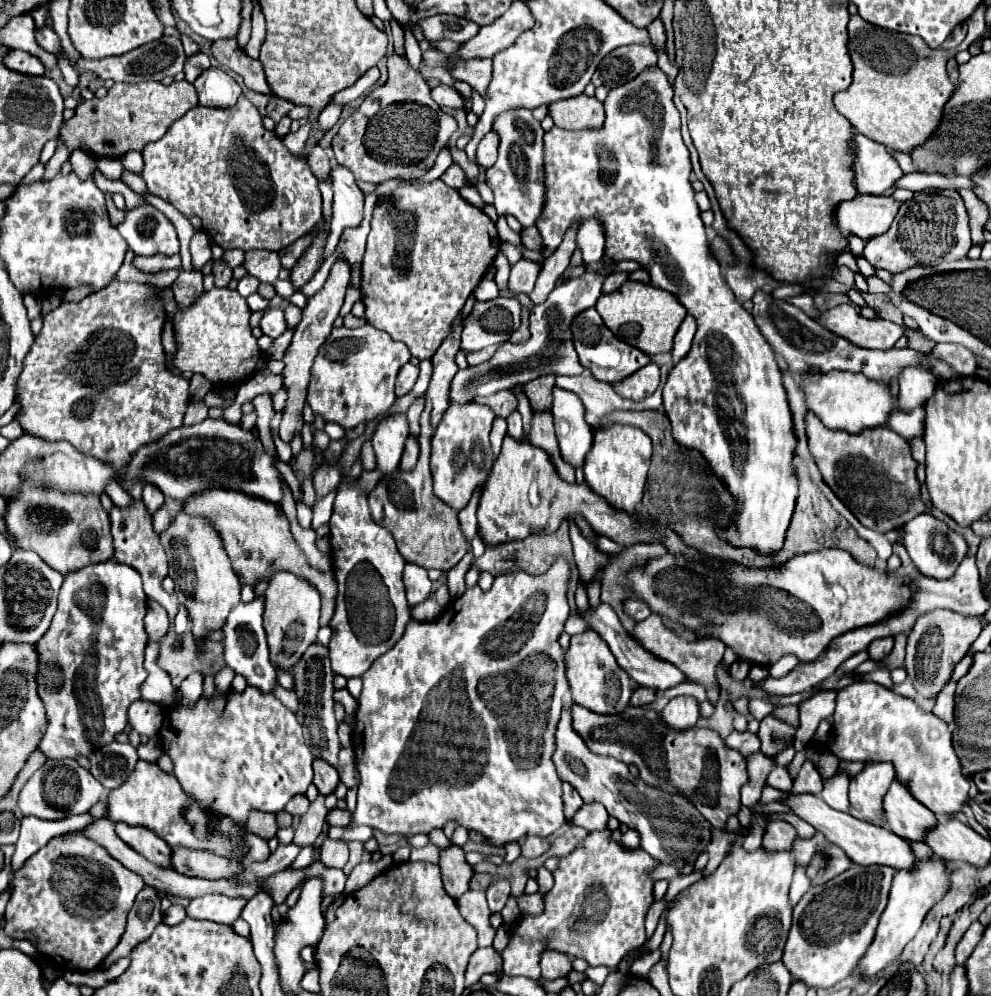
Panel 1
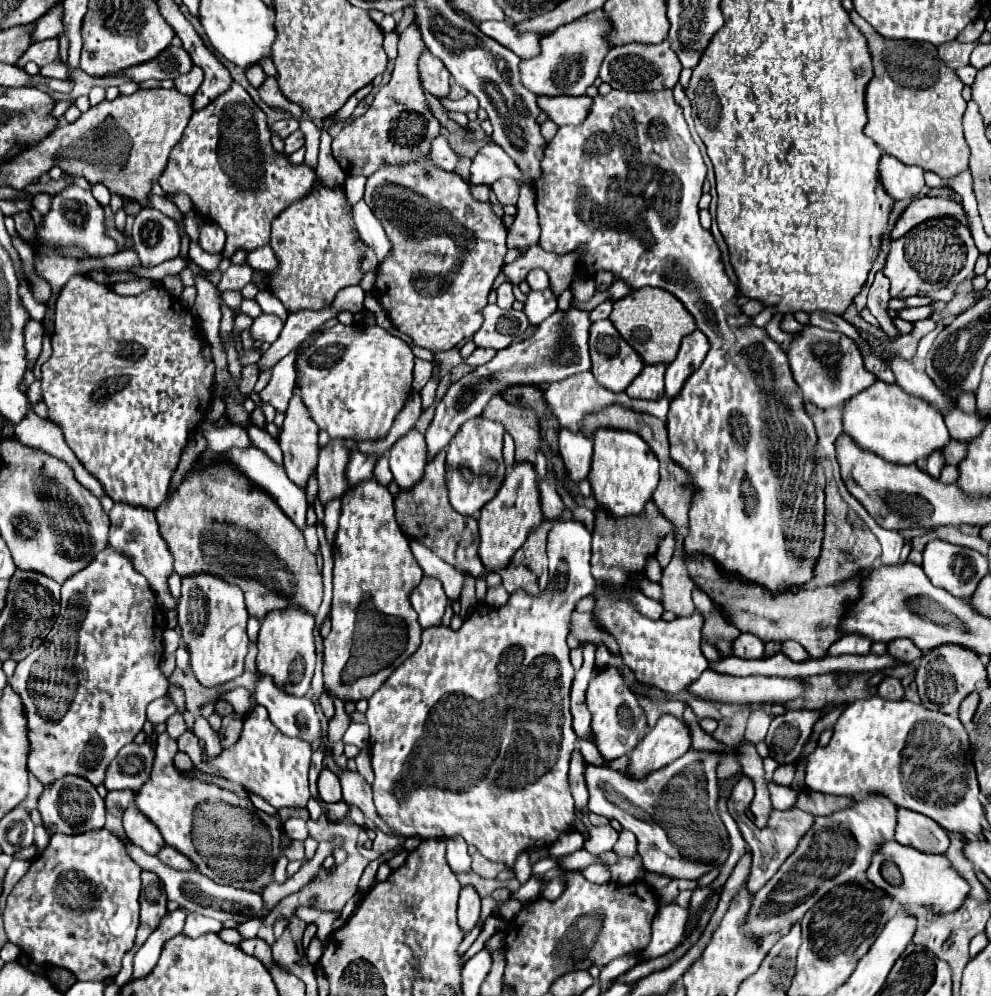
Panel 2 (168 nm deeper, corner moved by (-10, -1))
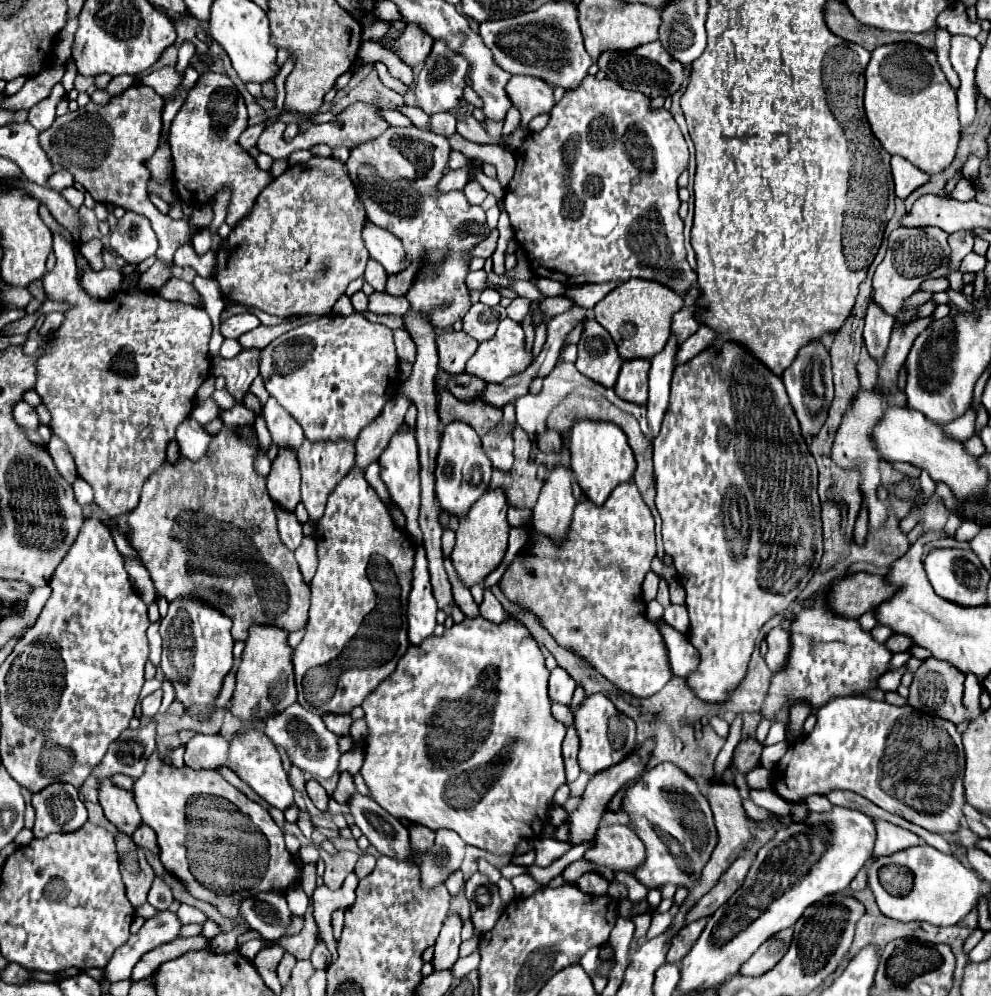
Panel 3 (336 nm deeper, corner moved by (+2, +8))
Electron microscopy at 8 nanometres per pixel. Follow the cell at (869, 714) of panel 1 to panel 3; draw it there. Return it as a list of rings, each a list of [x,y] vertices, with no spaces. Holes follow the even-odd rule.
[[[849,696],[833,698],[819,708],[813,732],[803,740],[793,742],[787,754],[781,758],[775,770],[773,790],[789,802],[801,802],[811,794],[827,794],[831,790],[851,790],[875,802],[883,810],[891,814],[895,812],[927,828],[929,832],[947,834],[959,830],[959,820],[963,818],[963,774],[965,754],[961,734],[957,732],[955,724],[945,718],[919,712],[909,704],[893,706],[885,700],[877,702],[867,696]]]

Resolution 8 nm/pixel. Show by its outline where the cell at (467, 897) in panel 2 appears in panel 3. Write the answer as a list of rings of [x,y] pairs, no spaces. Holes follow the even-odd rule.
[[[455,912],[455,914],[449,914],[443,928],[441,928],[441,934],[435,942],[435,958],[433,958],[433,964],[435,964],[435,970],[445,970],[445,968],[451,968],[457,958],[459,958],[459,944],[461,944],[461,916]]]

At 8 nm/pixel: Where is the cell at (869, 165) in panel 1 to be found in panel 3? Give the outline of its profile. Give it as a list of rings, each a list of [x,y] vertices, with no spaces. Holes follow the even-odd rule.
[[[901,156],[891,158],[891,174],[895,182],[895,194],[899,198],[907,198],[915,188],[919,188],[929,180],[929,174],[925,174],[923,170],[919,170]]]

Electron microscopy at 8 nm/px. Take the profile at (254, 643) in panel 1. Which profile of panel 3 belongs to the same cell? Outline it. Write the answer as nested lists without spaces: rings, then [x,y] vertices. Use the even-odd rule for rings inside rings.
[[[299,702],[287,706],[279,714],[269,714],[265,718],[265,734],[277,746],[285,748],[291,762],[295,766],[299,766],[301,770],[305,770],[309,776],[329,778],[337,770],[337,762],[339,762],[339,756],[341,756],[341,752],[337,748],[337,736],[327,730],[327,726],[323,724],[319,714],[315,714],[311,710],[305,710]]]

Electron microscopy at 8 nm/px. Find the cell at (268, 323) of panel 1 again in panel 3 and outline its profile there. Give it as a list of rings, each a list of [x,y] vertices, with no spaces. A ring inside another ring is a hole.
[[[243,312],[243,314],[235,314],[231,318],[227,318],[225,322],[221,322],[221,334],[225,338],[239,338],[241,334],[257,328],[261,322],[255,314],[251,312]]]

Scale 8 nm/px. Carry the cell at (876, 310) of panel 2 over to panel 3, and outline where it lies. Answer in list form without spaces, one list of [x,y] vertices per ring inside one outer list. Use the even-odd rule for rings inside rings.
[[[869,298],[867,314],[865,314],[863,338],[865,338],[867,350],[869,350],[869,354],[873,358],[879,358],[879,356],[885,354],[893,322],[895,322],[895,318],[889,316],[889,314],[885,314],[883,308],[873,298]]]

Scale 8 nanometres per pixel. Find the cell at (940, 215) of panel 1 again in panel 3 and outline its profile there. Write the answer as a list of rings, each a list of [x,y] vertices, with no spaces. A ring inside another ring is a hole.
[[[897,228],[889,236],[889,248],[883,262],[877,266],[873,274],[873,300],[891,316],[903,308],[903,300],[909,298],[923,280],[927,278],[947,278],[953,290],[963,286],[961,272],[951,270],[949,264],[949,234],[941,228]]]

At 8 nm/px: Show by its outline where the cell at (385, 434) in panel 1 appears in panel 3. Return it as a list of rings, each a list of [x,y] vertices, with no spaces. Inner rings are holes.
[[[399,430],[391,436],[389,446],[385,452],[379,456],[379,466],[381,466],[381,478],[389,490],[391,500],[405,512],[407,516],[407,532],[411,538],[421,544],[421,528],[417,524],[419,516],[419,455],[418,445],[413,436],[413,430]]]

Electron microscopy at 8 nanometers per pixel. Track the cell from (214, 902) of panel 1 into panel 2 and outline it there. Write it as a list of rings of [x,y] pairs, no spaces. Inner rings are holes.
[[[189,913],[181,933],[185,933],[187,937],[199,937],[199,935],[205,935],[205,933],[217,933],[219,929],[223,929],[221,921],[211,919],[211,917],[203,917],[199,913]]]

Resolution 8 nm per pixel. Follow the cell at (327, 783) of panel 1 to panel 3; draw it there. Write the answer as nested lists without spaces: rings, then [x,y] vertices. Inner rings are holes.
[[[309,780],[309,782],[307,782],[307,794],[309,794],[309,798],[315,802],[315,806],[317,806],[319,810],[325,810],[325,808],[327,808],[329,796],[327,796],[325,788],[323,788],[317,780]]]

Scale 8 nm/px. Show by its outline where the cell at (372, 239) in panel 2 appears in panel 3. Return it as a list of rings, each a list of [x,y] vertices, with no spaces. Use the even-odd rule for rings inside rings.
[[[369,220],[363,224],[361,234],[363,234],[363,242],[365,242],[369,256],[381,262],[387,274],[397,274],[405,268],[401,240],[397,240],[397,236],[393,236],[389,230],[381,226],[375,226]]]

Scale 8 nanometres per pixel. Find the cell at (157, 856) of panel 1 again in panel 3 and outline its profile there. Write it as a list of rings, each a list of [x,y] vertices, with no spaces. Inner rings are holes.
[[[111,780],[99,782],[99,802],[107,820],[123,834],[131,836],[141,826],[141,814],[133,802],[133,794],[115,786]]]

